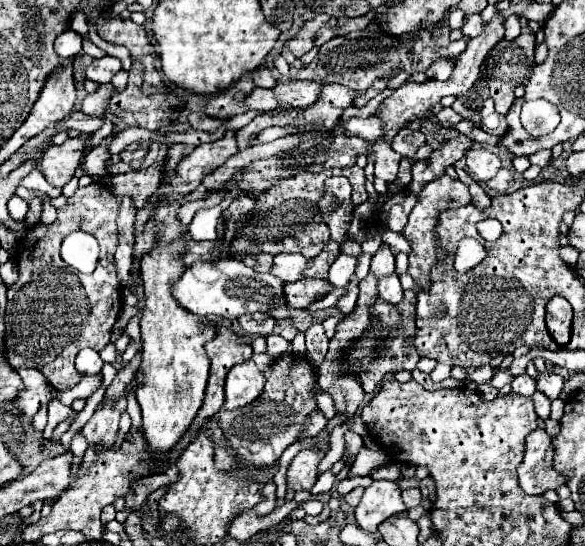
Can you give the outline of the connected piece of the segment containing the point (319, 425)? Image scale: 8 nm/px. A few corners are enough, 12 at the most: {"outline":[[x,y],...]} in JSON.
{"outline":[[313,413],[309,429],[301,433],[299,441],[305,437],[321,433],[327,419],[323,413]]}

